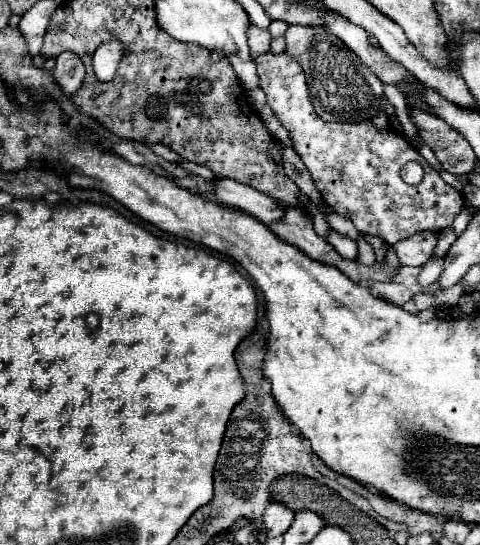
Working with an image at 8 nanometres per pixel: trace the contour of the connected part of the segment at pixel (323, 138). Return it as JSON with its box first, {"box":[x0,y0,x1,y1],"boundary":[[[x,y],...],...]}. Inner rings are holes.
{"box":[255,52,463,244],"boundary":[[[285,52],[279,56],[265,54],[257,58],[255,64],[267,104],[277,120],[291,132],[297,154],[333,212],[349,218],[361,234],[379,236],[387,244],[395,244],[419,232],[439,234],[453,224],[455,216],[463,210],[463,196],[451,184],[443,182],[439,172],[427,164],[405,136],[395,130],[377,132],[371,122],[325,122],[315,112],[309,94],[305,94],[307,84],[301,64]],[[409,160],[419,162],[425,170],[417,186],[405,184],[399,176]]]}

